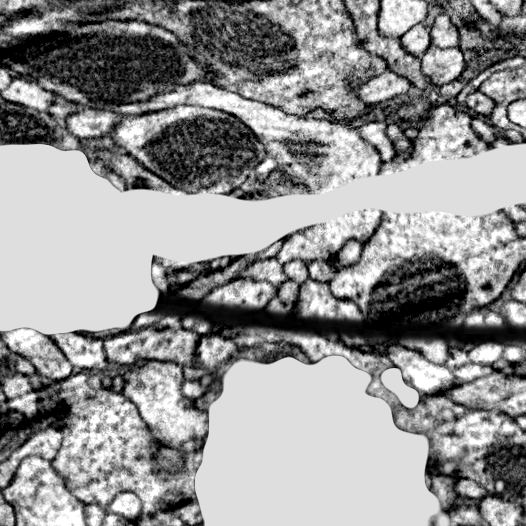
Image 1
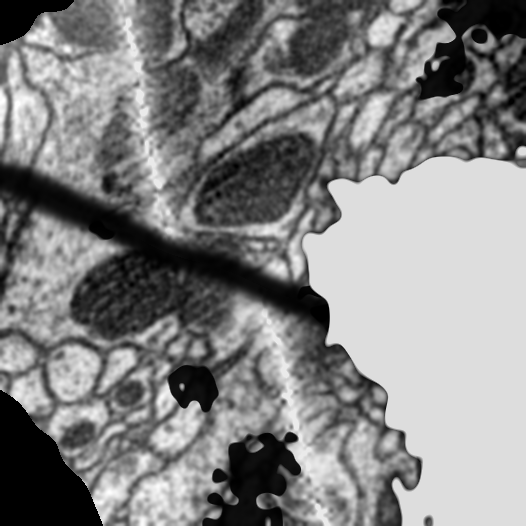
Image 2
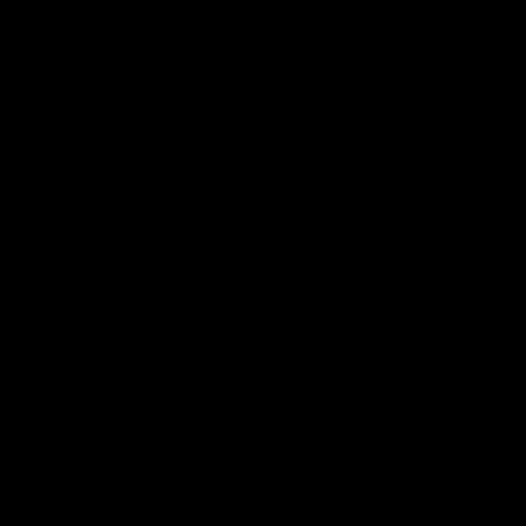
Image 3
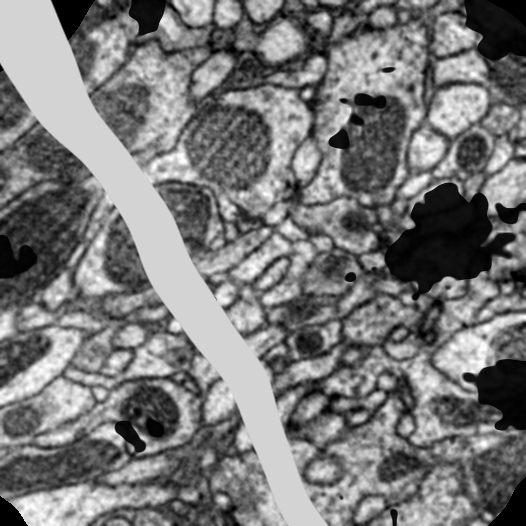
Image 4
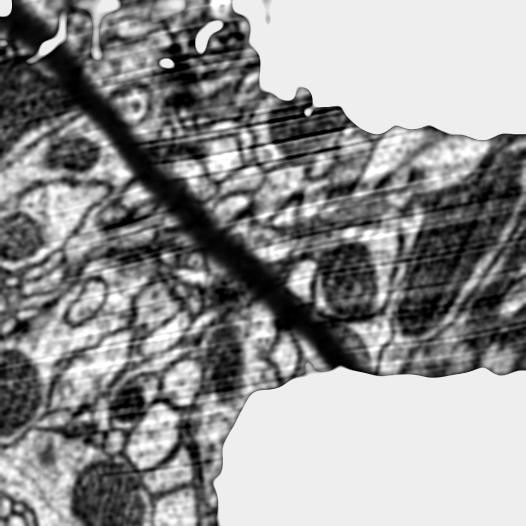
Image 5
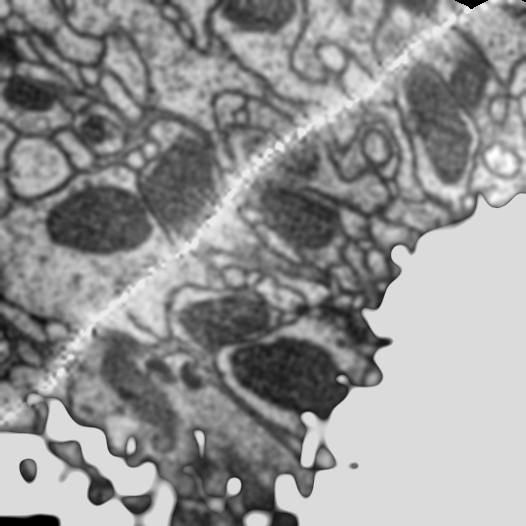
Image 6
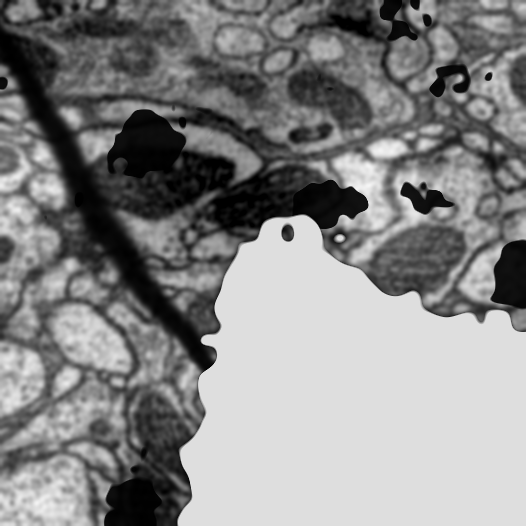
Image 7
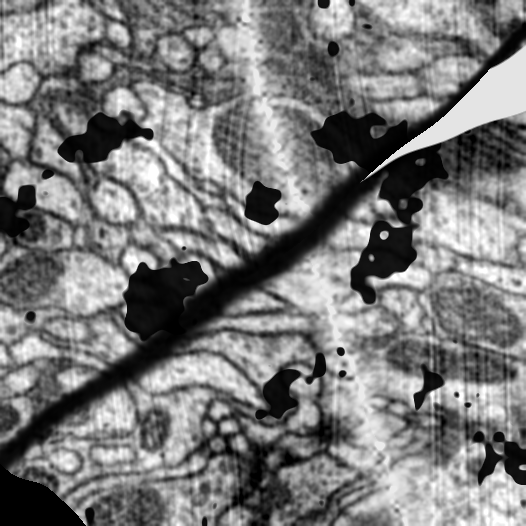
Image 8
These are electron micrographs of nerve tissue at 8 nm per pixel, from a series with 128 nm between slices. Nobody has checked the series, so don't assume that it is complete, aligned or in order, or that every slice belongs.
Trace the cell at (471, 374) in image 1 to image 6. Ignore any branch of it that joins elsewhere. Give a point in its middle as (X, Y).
(32, 3)

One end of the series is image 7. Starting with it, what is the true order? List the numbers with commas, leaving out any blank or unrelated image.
7, 6, 2, 1, 4, 5, 8

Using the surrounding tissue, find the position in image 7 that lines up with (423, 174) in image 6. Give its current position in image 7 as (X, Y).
(169, 387)

